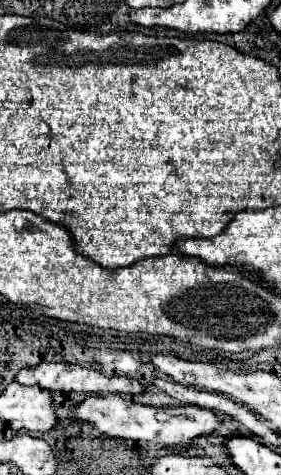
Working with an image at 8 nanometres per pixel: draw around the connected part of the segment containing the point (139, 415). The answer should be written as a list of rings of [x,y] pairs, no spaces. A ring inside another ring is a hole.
[[[88,396],[80,404],[72,408],[72,414],[76,422],[88,424],[98,428],[110,438],[122,438],[132,442],[154,442],[154,444],[184,444],[194,436],[214,434],[218,418],[212,410],[198,408],[198,406],[174,406],[174,408],[158,408],[158,406],[146,406],[134,400],[124,400],[120,396],[114,398],[100,398],[100,396]]]

